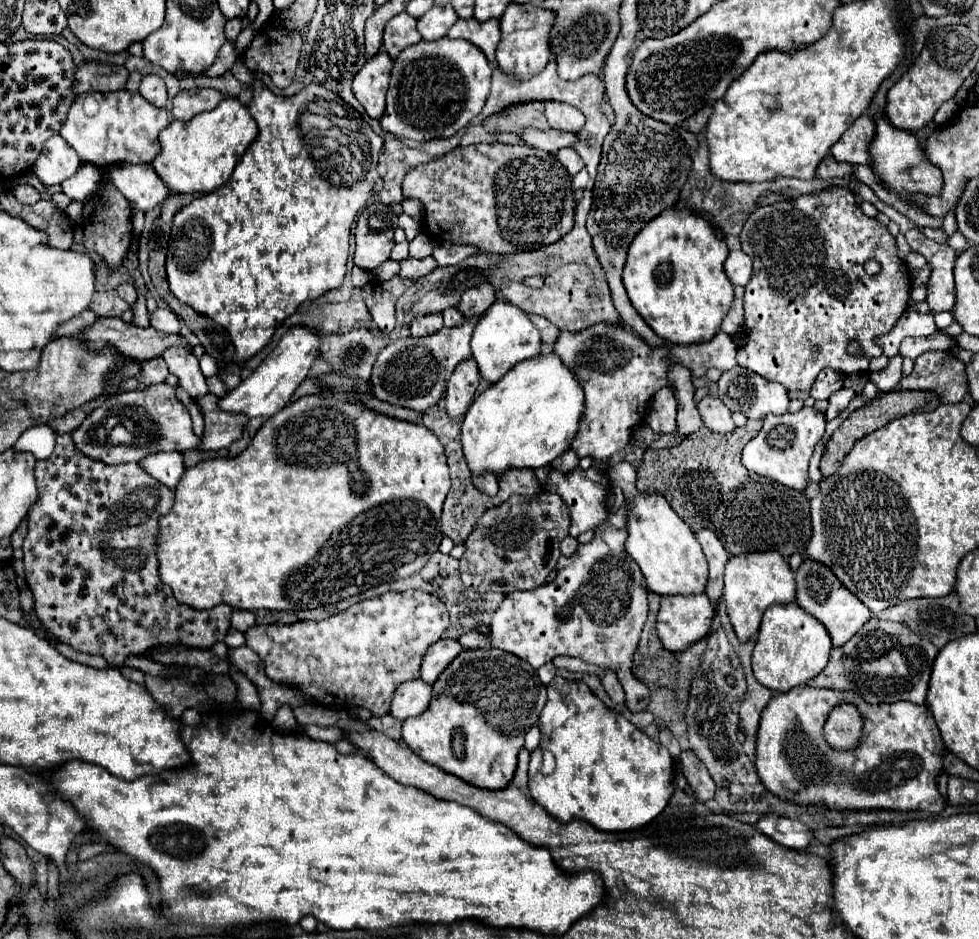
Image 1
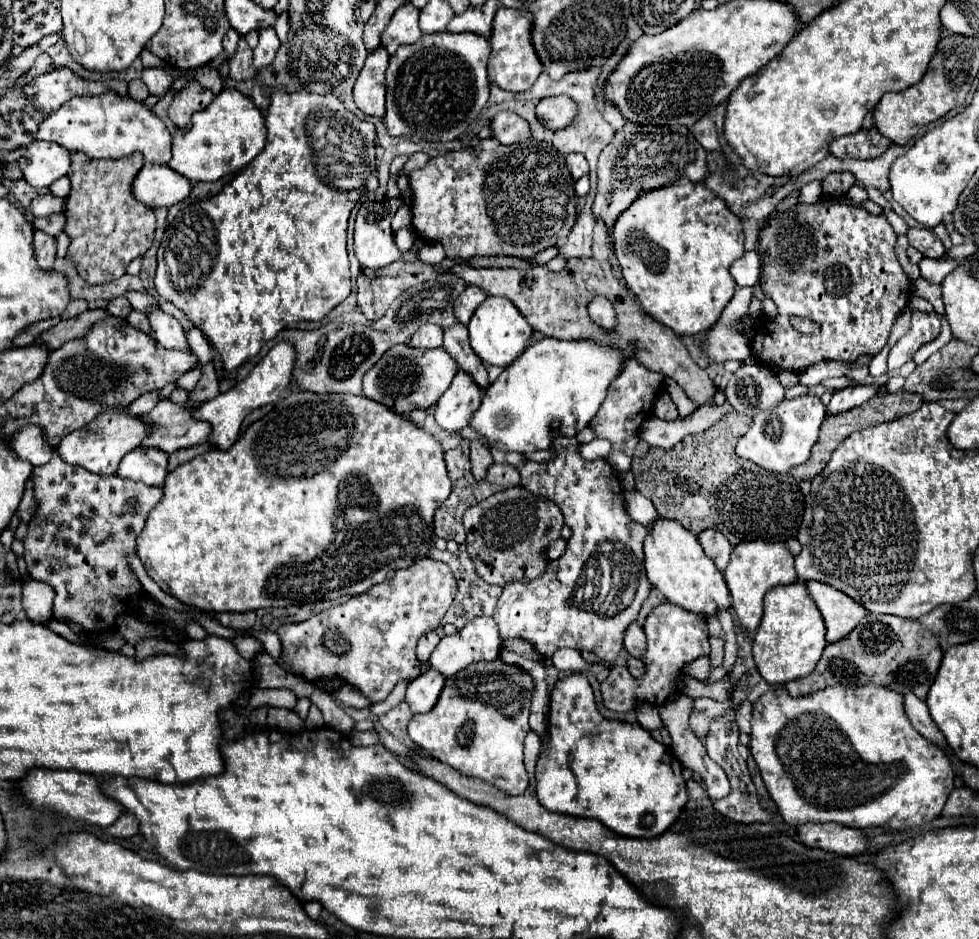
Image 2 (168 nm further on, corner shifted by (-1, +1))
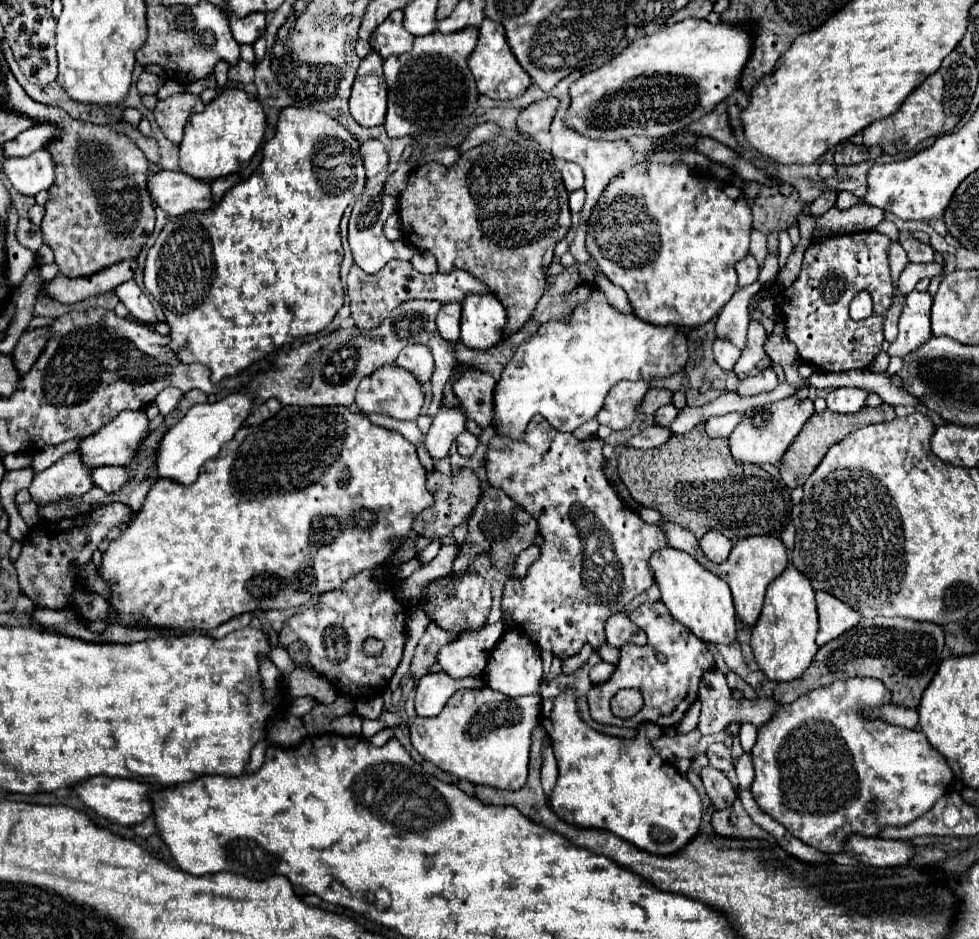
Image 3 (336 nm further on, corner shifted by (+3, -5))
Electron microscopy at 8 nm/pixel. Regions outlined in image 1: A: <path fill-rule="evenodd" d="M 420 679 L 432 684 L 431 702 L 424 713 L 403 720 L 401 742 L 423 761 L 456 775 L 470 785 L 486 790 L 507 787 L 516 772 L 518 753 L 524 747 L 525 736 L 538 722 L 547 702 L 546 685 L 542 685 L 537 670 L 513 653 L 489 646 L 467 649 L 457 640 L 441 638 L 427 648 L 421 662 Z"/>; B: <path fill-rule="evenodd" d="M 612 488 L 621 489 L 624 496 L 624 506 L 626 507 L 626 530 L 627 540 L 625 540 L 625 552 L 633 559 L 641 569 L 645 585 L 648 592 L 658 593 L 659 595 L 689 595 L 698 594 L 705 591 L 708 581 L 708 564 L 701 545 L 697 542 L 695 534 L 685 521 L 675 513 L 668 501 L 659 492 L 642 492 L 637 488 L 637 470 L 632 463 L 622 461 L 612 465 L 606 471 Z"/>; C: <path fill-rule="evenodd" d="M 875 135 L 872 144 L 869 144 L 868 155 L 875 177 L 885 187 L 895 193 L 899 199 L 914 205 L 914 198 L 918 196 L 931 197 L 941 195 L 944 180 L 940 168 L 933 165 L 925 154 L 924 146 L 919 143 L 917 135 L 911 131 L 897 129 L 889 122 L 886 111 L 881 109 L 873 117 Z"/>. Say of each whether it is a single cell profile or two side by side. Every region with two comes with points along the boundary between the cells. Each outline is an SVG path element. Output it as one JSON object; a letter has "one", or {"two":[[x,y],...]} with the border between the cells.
{"A":{"two":[[465,648],[439,674],[432,684]]},"B":"one","C":"one"}

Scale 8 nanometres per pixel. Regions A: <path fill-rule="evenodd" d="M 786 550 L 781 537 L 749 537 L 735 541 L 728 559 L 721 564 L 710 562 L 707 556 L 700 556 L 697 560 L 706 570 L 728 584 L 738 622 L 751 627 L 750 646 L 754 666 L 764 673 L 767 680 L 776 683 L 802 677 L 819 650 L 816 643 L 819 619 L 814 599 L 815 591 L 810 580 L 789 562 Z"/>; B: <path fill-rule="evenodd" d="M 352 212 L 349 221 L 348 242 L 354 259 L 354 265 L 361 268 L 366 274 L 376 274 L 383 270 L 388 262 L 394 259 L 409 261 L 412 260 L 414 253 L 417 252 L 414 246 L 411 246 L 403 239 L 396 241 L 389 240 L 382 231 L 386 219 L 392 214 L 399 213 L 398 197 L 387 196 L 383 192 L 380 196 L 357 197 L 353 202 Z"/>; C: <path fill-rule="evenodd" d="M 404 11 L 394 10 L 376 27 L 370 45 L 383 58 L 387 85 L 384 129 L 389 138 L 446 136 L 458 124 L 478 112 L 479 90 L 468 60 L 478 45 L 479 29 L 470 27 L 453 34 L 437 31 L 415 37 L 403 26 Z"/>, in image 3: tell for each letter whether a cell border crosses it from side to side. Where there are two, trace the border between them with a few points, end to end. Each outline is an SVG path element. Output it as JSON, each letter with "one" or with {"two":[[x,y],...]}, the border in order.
{"A":{"two":[[789,562],[783,572],[765,589],[760,613],[755,624],[751,627]]},"B":"one","C":{"two":[[415,37],[407,51],[397,55],[392,54],[383,59]]}}

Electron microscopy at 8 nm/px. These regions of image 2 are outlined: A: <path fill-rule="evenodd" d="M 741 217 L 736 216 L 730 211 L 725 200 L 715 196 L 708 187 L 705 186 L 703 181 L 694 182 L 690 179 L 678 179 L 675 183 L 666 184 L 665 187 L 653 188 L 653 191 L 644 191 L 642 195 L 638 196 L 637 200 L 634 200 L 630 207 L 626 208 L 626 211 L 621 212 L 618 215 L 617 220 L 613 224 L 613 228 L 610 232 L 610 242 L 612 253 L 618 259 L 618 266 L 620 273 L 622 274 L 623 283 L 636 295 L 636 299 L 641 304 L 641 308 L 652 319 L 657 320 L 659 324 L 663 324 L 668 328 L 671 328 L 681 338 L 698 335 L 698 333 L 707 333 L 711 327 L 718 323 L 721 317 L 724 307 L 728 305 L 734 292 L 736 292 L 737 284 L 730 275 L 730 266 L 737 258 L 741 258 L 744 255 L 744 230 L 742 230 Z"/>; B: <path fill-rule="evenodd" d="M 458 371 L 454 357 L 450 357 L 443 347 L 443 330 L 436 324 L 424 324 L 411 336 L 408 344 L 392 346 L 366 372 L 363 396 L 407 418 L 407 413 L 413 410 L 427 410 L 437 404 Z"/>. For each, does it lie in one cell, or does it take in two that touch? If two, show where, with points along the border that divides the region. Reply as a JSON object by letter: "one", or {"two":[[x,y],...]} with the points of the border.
{"A":"one","B":{"two":[[407,344],[418,348],[442,347]]}}

